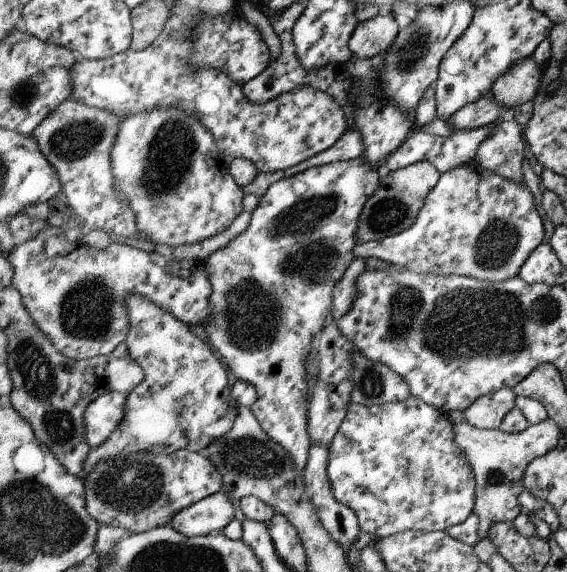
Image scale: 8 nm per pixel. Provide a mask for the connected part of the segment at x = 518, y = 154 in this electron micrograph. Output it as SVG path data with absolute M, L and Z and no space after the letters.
M516 120L499 122L476 151L478 164L504 179L524 183L522 161L528 155L523 127Z

